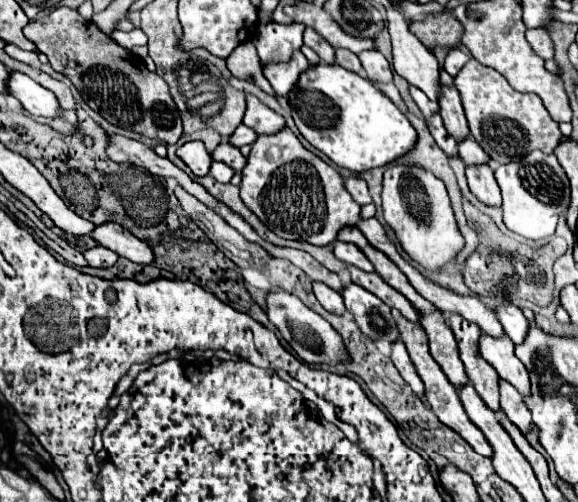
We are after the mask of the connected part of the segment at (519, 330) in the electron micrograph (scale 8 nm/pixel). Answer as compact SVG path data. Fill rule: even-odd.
M503 304L497 310L499 322L505 328L505 334L515 342L521 344L527 338L527 328L529 328L529 320L525 318L525 314L521 312L521 308L513 306L513 304Z

